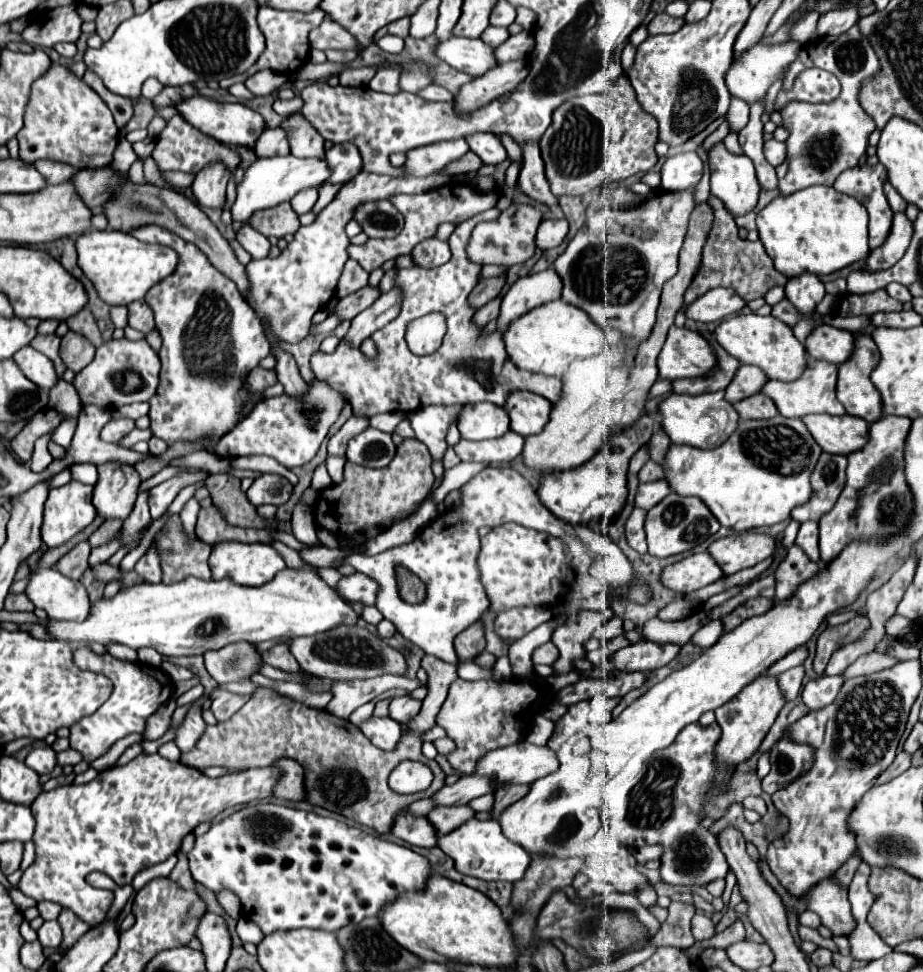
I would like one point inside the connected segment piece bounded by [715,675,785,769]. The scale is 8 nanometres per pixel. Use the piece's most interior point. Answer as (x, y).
(745, 722)

